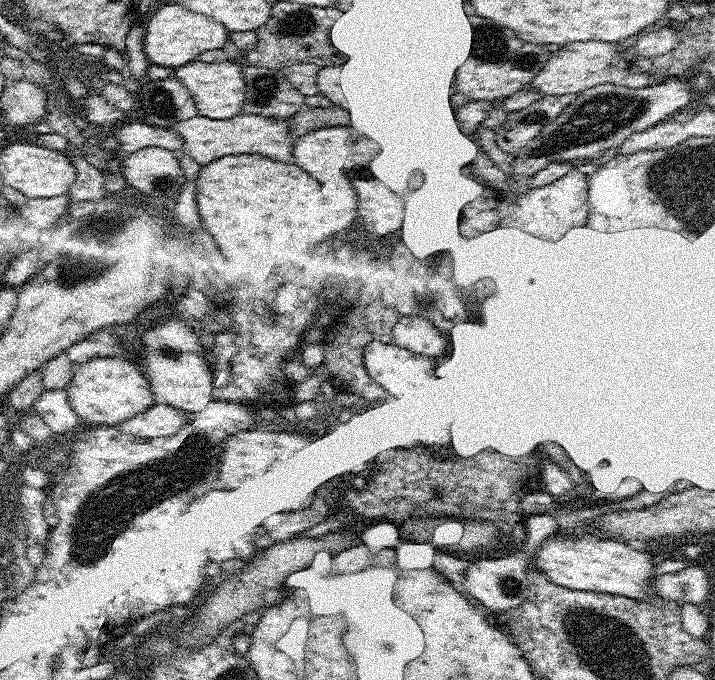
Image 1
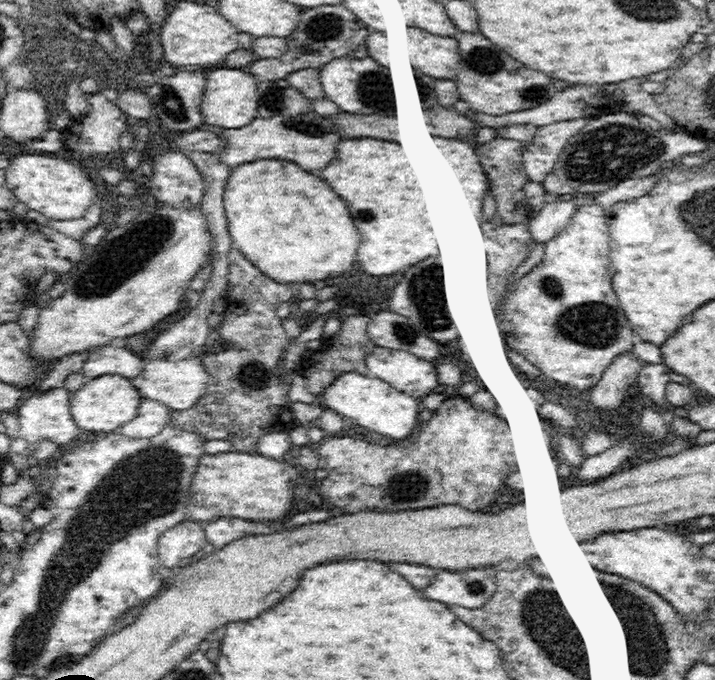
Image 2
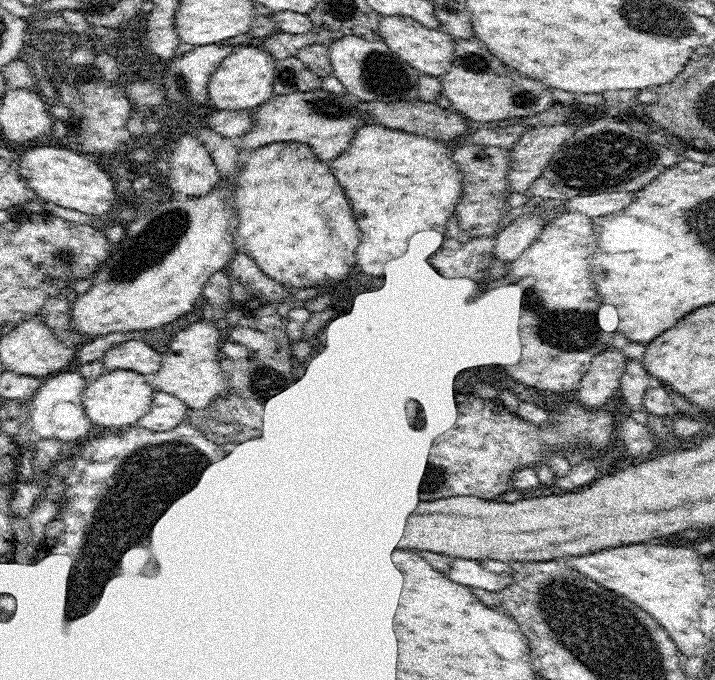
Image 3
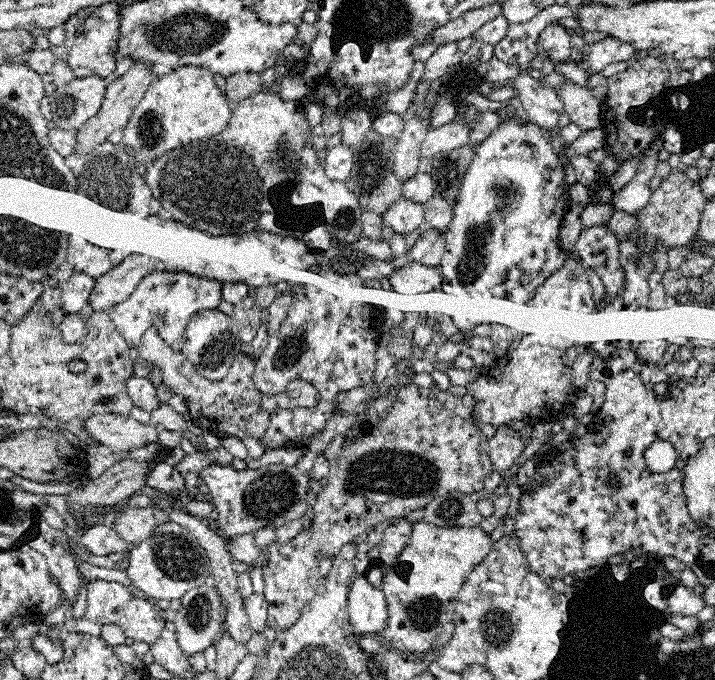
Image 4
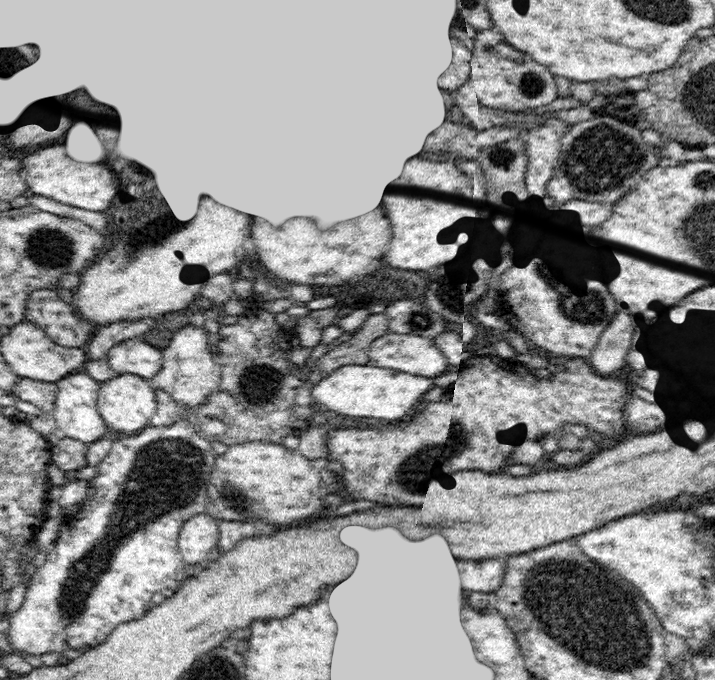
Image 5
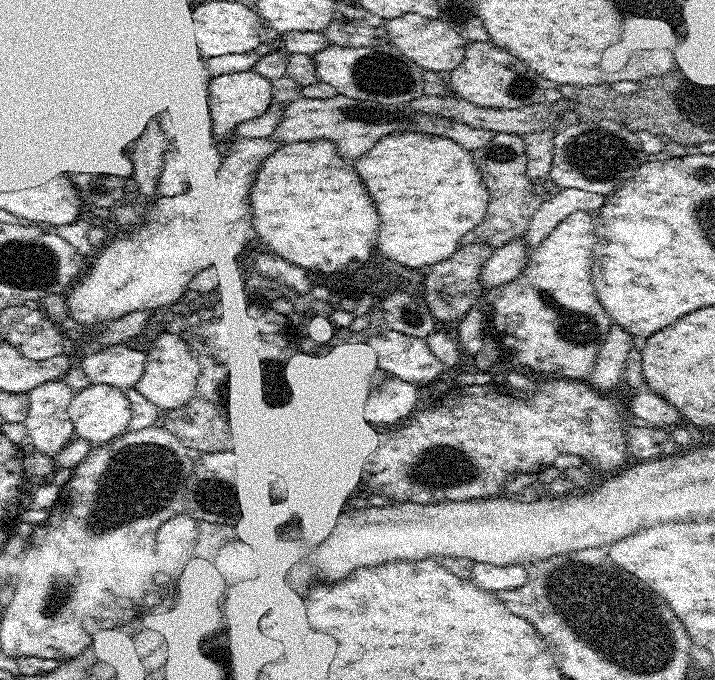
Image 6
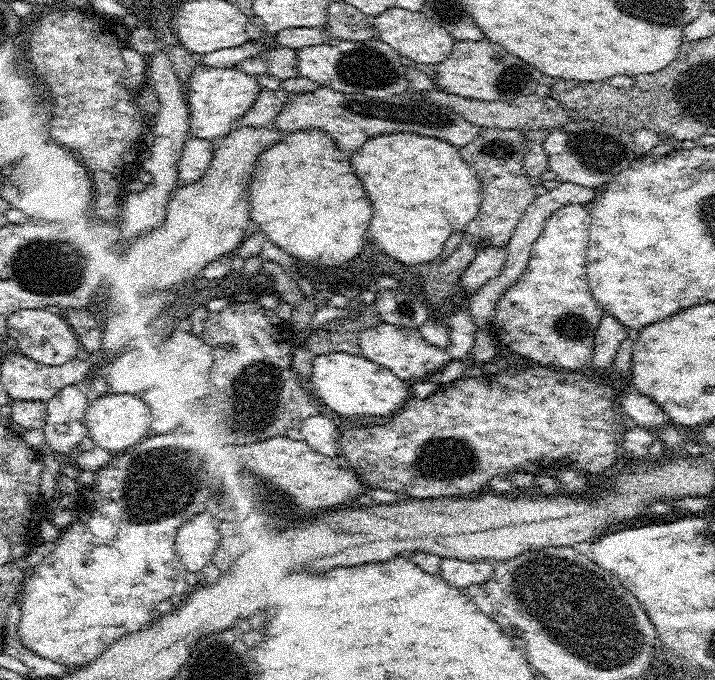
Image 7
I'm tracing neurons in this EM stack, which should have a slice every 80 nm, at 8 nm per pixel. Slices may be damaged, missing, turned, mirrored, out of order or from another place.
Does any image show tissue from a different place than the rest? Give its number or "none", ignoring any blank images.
4

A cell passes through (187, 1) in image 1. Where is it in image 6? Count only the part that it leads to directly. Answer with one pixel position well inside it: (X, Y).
(288, 9)

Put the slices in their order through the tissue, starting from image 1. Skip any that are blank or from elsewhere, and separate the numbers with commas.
1, 2, 3, 5, 6, 7

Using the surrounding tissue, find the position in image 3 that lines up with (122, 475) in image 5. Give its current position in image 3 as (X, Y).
(103, 484)

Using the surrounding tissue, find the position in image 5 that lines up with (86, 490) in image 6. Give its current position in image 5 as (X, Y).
(115, 484)

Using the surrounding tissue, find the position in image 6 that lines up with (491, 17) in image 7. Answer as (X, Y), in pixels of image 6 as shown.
(501, 21)

